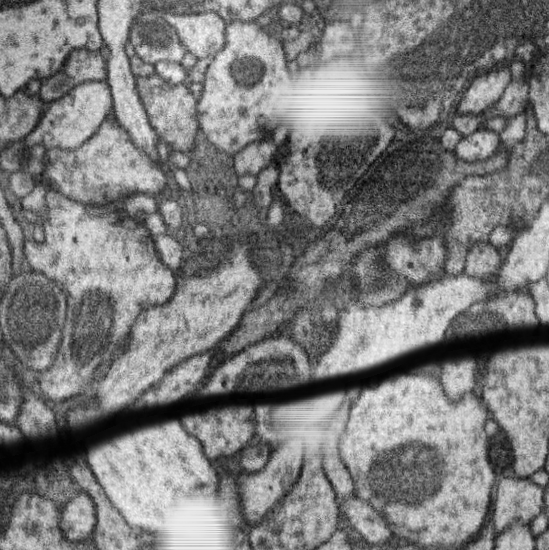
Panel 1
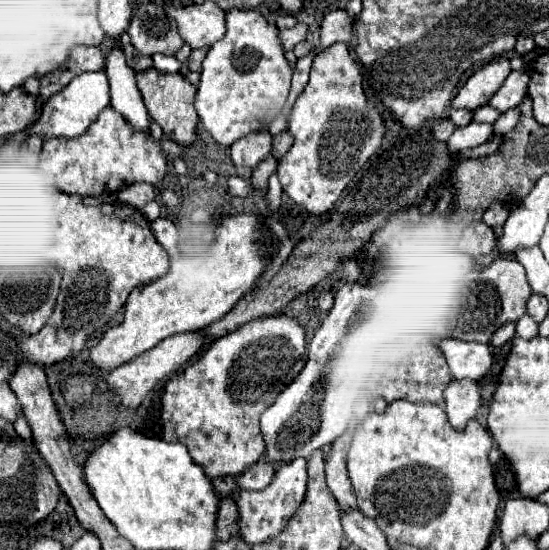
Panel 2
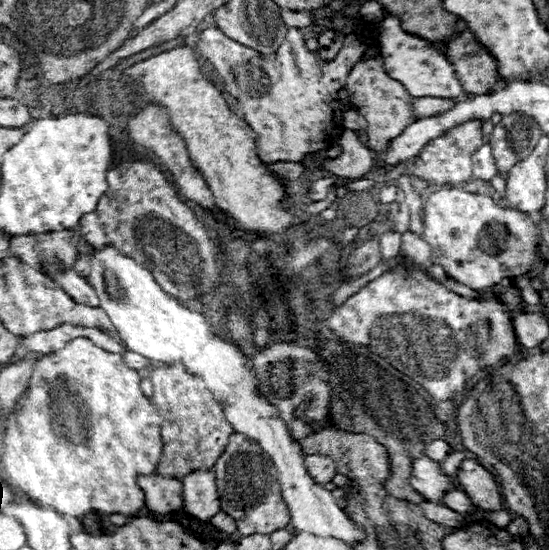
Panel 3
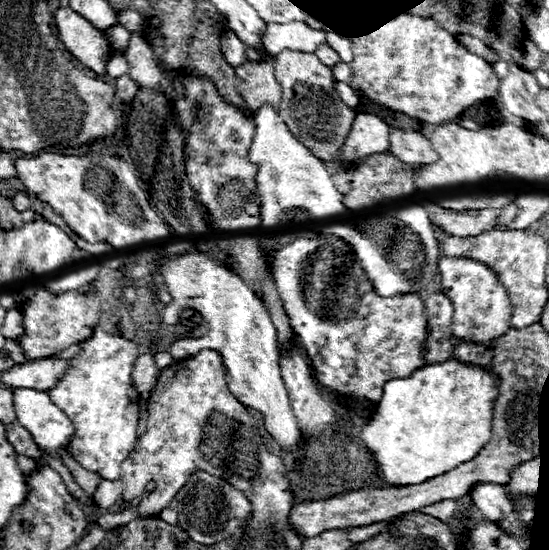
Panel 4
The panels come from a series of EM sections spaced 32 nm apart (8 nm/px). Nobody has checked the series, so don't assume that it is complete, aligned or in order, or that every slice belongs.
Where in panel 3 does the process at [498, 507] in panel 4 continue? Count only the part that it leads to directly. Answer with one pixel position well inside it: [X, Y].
[8, 113]

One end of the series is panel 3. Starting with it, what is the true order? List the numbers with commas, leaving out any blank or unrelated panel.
3, 1, 2, 4

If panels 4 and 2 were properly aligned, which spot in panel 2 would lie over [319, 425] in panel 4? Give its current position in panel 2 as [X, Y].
[126, 383]

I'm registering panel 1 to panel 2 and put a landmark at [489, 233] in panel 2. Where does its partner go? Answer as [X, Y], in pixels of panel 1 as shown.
[495, 260]

